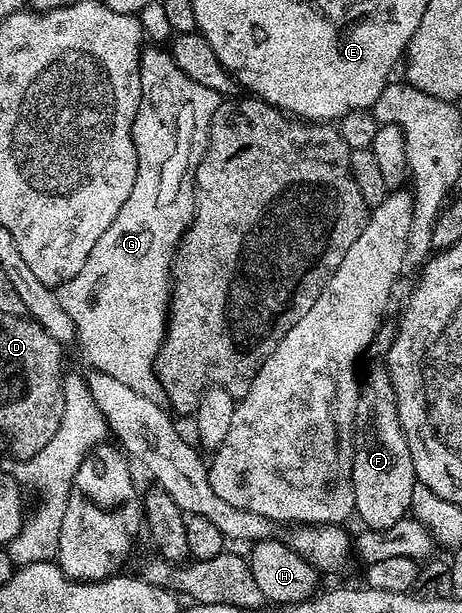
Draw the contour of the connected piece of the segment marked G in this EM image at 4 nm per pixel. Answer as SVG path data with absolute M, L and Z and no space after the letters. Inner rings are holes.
M162 52L143 55L142 101L132 126L138 155L132 194L128 194L124 206L120 206L120 214L116 214L112 226L100 234L100 242L96 242L80 274L56 288L59 305L71 318L76 344L82 347L82 356L91 364L91 369L95 373L111 375L148 397L157 397L160 392L158 377L154 375L154 359L166 339L174 252L194 219L194 171L206 153L212 114L219 103L216 90L208 90L208 86L192 82L180 66L171 63L167 53L166 56Z

